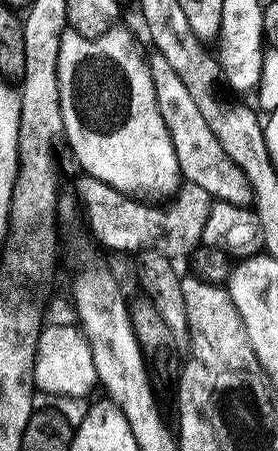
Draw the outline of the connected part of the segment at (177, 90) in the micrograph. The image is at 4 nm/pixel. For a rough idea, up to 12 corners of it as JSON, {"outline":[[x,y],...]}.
{"outline":[[147,57],[182,178],[244,206],[223,151],[167,57]]}

